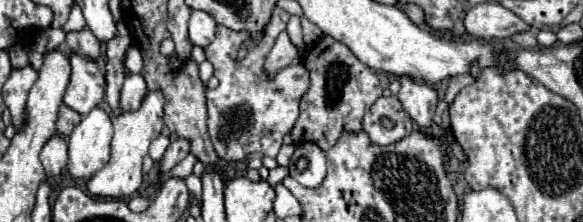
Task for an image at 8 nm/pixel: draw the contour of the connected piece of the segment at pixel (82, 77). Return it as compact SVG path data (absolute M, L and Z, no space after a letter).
M70 57L72 61L72 77L70 85L64 93L64 103L80 115L90 113L104 97L106 81L96 61L88 61L88 57Z

